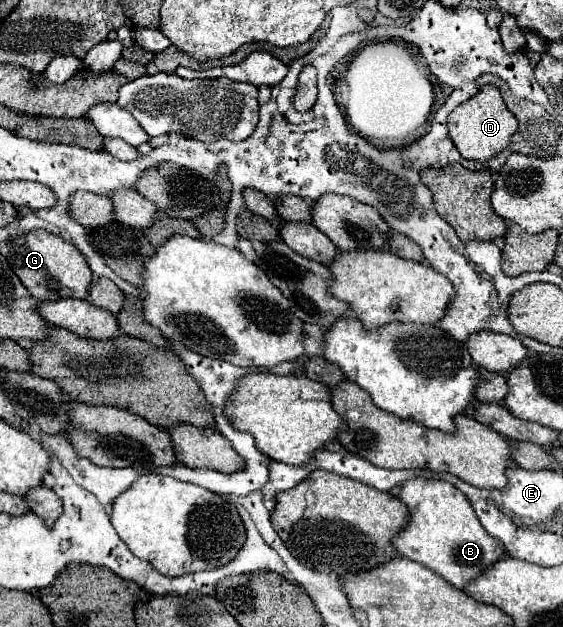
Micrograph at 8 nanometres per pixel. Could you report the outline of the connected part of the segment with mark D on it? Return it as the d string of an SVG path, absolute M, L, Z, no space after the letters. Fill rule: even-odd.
M485 85L475 97L471 97L467 103L459 105L449 115L449 137L451 137L451 141L459 149L461 157L473 159L473 161L493 159L503 149L507 149L515 129L517 129L517 119L507 111L499 89L495 89L493 85Z

